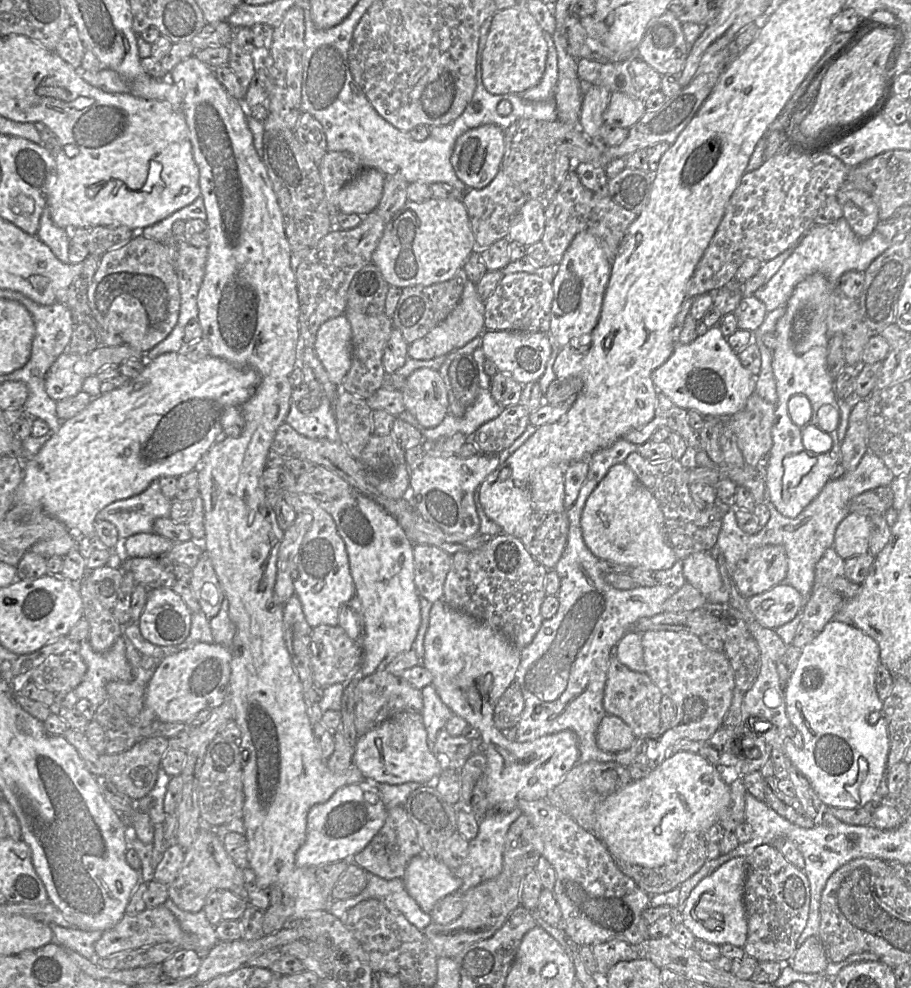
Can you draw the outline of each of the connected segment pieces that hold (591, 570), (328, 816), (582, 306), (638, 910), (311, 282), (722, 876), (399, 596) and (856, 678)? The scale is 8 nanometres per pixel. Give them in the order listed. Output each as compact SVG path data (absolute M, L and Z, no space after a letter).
M620 438L587 458L588 475L576 502L566 510L569 519L568 540L554 567L560 578L557 594L559 609L552 618L543 620L532 642L521 650L521 662L516 671L515 681L521 688L525 704L517 724L515 741L527 742L526 735L538 739L571 730L578 739L578 763L611 762L616 758L616 753L605 752L596 744L597 728L607 714L603 707L603 696L610 649L628 631L635 631L634 625L639 618L664 612L664 602L686 582L683 559L678 559L670 569L653 571L657 581L655 586L636 585L628 590L616 589L605 581L605 573L599 568L599 558L584 542L581 515L588 497L609 469L615 464L624 463L637 448L637 445Z
M361 781L339 788L328 801L314 805L307 815L306 839L298 849L298 867L313 867L345 860L362 851L382 828L387 809L378 783Z
M589 232L578 233L565 251L552 282L553 300L549 329L549 333L561 348L574 337L591 334L596 327L610 279L611 267L599 240Z
M547 798L519 800L517 807L526 815L540 835L544 856L554 867L556 882L553 893L561 910L561 928L569 941L576 946L593 946L609 940L618 939L637 946L648 939L648 926L642 912L650 906L648 893L641 890L635 881L625 875L618 867L615 858L594 834L578 825L567 812L560 811L549 803Z
M373 211L362 217L361 223L350 230L330 231L296 270L299 301L299 334L302 348L314 348L319 327L331 318L345 314L347 294L355 274L372 263L372 254L384 232L386 221Z
M734 857L705 876L692 889L680 911L682 923L696 939L717 945L732 944L744 948L748 932L744 905L745 877L746 858Z
M353 491L352 493L345 494L344 496L331 501L326 506L327 506L327 511L331 514L332 518L335 521L339 535L342 537L342 539L345 542L346 551L349 559L350 572L355 585L355 595L358 596L363 607L364 621L365 621L365 634L364 634L363 641L361 643L363 653L362 653L360 676L361 677L367 676L374 673L377 669L382 667L383 660L388 654L400 653L400 652L404 652L412 649L413 643L416 639L417 632L421 623L421 611L420 611L419 594L414 581L414 576L415 576L414 555L413 555L414 544L412 544L408 540L404 530L391 514L389 514L386 510L384 510L374 500L361 494L358 491Z
M836 620L829 621L820 632L815 633L816 634L812 642L801 648L801 655L797 661L797 666L783 688L786 714L793 727L798 731L798 733L801 734L802 747L797 748L790 738L785 738L783 742L783 753L790 760L792 765L801 774L808 778L818 798L828 807L845 809L854 809L860 807L871 808L873 804L879 803L878 788L881 786L882 781L885 781L886 778L887 758L889 753L889 737L886 719L880 715L874 724L869 724L867 721L867 717L872 712L880 712L883 708L883 703L879 699L875 688L875 675L877 666L880 663L879 645L873 638L856 626Z

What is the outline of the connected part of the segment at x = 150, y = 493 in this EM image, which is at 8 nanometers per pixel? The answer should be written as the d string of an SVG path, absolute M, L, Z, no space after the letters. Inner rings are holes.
M154 480L142 493L110 503L96 516L115 525L119 538L151 533L156 519L170 516L172 500L166 498Z

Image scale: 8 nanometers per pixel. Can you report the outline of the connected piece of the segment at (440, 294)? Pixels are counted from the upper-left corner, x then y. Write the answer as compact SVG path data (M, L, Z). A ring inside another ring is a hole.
M462 268L448 281L429 286L415 285L403 288L392 316L393 326L401 331L408 344L424 337L456 308L467 281L467 274Z

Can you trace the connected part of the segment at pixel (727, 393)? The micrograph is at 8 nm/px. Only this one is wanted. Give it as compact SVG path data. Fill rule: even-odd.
M719 325L710 327L704 335L689 344L676 343L671 356L652 372L651 379L660 393L665 394L674 404L686 410L695 410L704 417L730 417L745 406L756 387L756 376L741 364L738 354L732 350Z

